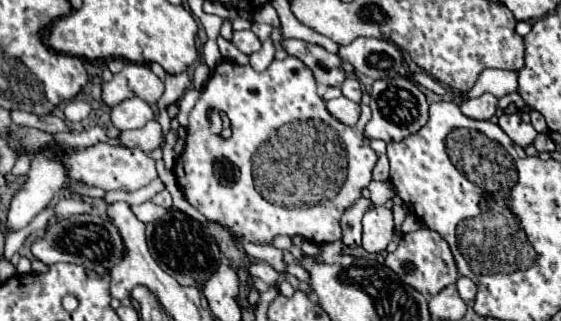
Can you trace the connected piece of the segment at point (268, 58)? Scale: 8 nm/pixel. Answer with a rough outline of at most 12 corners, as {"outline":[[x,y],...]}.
{"outline":[[263,41],[251,55],[251,67],[263,71],[275,55],[273,41]]}

